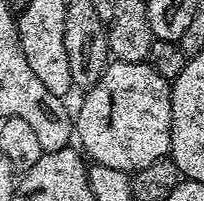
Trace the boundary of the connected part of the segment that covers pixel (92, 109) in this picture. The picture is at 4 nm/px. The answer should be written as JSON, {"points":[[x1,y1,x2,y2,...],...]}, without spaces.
{"points":[[109,62,99,81,83,95,80,112,74,115,74,135,93,164,131,173,171,152,172,88,147,62]]}

